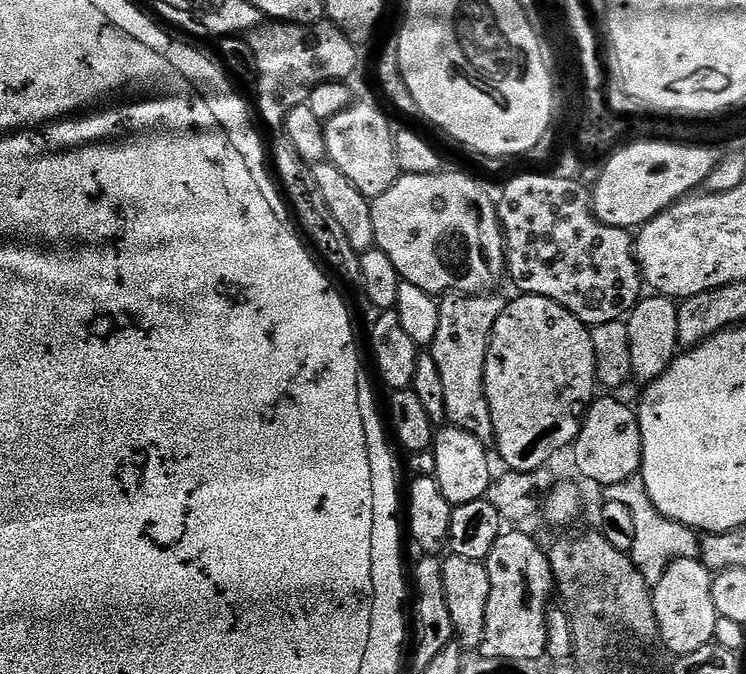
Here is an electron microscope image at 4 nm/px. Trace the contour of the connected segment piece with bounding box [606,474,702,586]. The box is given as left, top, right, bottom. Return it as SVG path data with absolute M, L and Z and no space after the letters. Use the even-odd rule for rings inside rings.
M639 474L626 478L626 482L618 482L610 486L606 490L606 496L607 499L618 502L626 506L626 510L630 510L634 522L634 546L630 555L634 566L650 586L655 586L659 582L662 574L666 574L666 570L675 560L701 559L702 540L696 529L682 526L682 522L674 522L657 510L654 502L650 502L650 494L646 494L646 486Z

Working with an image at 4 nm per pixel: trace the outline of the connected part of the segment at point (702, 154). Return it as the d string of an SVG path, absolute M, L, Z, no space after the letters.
M644 138L641 144L639 142L625 144L603 161L604 169L601 170L596 185L591 185L592 212L606 226L639 230L652 221L659 212L664 212L677 200L683 200L689 194L695 193L703 185L710 170L714 170L718 163L716 151L717 149L712 146L665 142L655 138Z

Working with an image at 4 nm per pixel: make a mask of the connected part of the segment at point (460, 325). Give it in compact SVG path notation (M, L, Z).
M448 294L440 300L438 334L430 345L430 354L438 362L438 374L442 374L442 387L446 393L447 423L461 428L474 438L488 442L494 437L494 422L490 414L490 402L486 398L484 371L488 339L492 336L494 322L502 314L506 300L500 294Z

